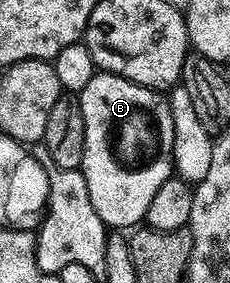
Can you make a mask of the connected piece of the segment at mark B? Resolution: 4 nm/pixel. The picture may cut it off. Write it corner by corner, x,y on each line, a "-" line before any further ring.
98,73
79,93
85,126
80,170
91,193
91,205
106,228
133,229
144,220
159,185
173,174
173,138
168,98
118,75

